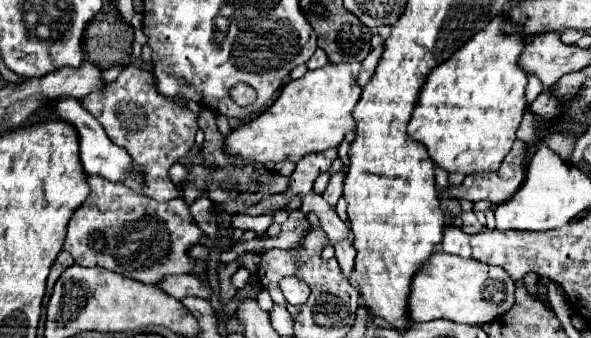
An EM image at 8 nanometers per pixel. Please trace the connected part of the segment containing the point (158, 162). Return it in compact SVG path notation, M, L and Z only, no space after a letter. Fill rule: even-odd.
M126 66L114 82L102 88L102 92L92 92L90 96L86 96L86 100L80 102L94 118L98 118L110 140L126 148L126 152L134 160L134 168L144 174L146 186L152 192L144 196L160 202L176 198L176 190L168 178L168 170L192 150L198 130L196 114L182 102L166 100L166 96L156 90L152 72L138 66Z

